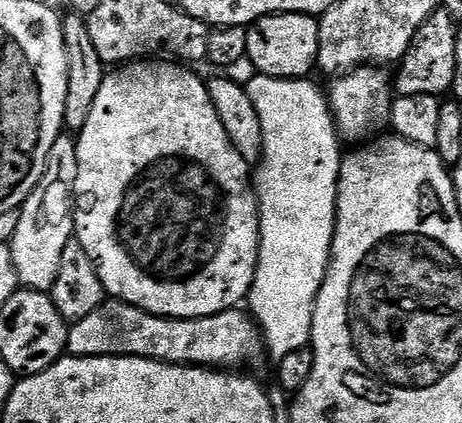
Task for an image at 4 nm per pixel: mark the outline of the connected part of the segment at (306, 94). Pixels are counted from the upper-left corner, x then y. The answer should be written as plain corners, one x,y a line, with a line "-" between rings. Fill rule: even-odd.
252,75
249,81
246,81
246,88
250,95
250,103
254,103
254,111
258,111
258,119
262,119
262,139
264,140
264,155
262,160
259,162
258,168
254,173
254,188
256,191
257,198
260,202
260,254
258,255
258,263
256,264
256,274
252,280
252,289
249,291
246,298
247,308
250,310
251,316
254,318
257,325
260,326
261,334
264,338
264,344
269,354
276,353
275,355
283,355
290,351
298,351
299,349
309,348
312,340
312,320
314,319
314,307
316,306
316,300
318,299
318,291
322,287
324,282
324,276
328,270
328,260
332,258
332,240
334,239
334,231
336,230
336,188
338,187
338,179
340,178
340,162
342,160
342,138
339,133
336,132
336,119
332,115
332,110
328,107
328,98
323,92
320,93
311,85
311,80
308,79
285,79
282,77
266,77
263,75

